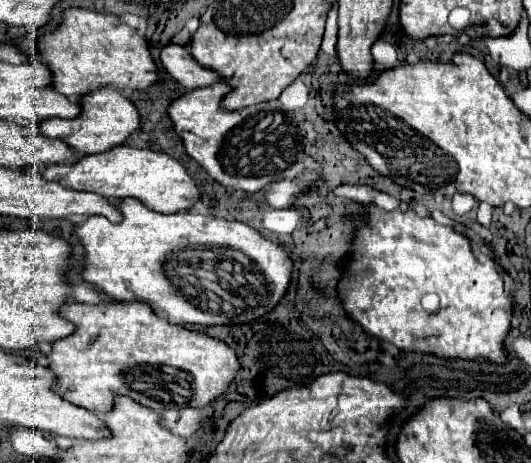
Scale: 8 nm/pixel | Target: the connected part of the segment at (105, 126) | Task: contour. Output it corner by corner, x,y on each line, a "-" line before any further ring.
102,87
96,91
90,91
90,93
80,97
80,107
82,107
82,113
76,119
52,117
52,119
40,121
42,135
46,135
50,139
66,141
66,145
70,145
70,149
78,157
90,155
90,153
100,153
100,151
106,151
110,147
116,147
120,143
126,143
130,133
138,129
136,107
126,97
122,97
116,89

